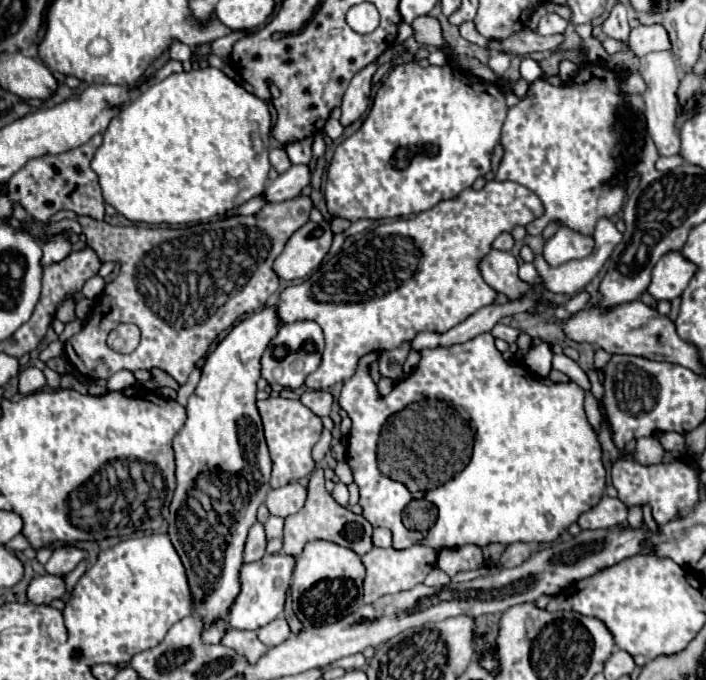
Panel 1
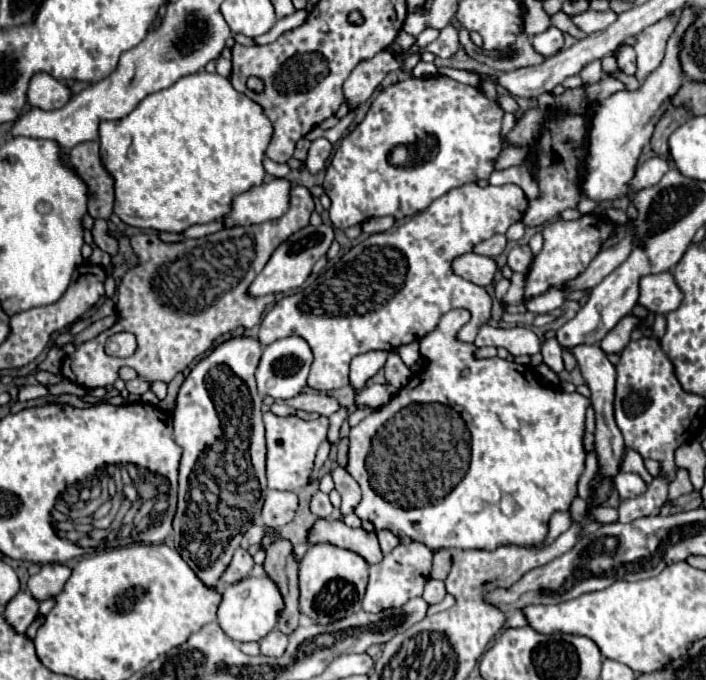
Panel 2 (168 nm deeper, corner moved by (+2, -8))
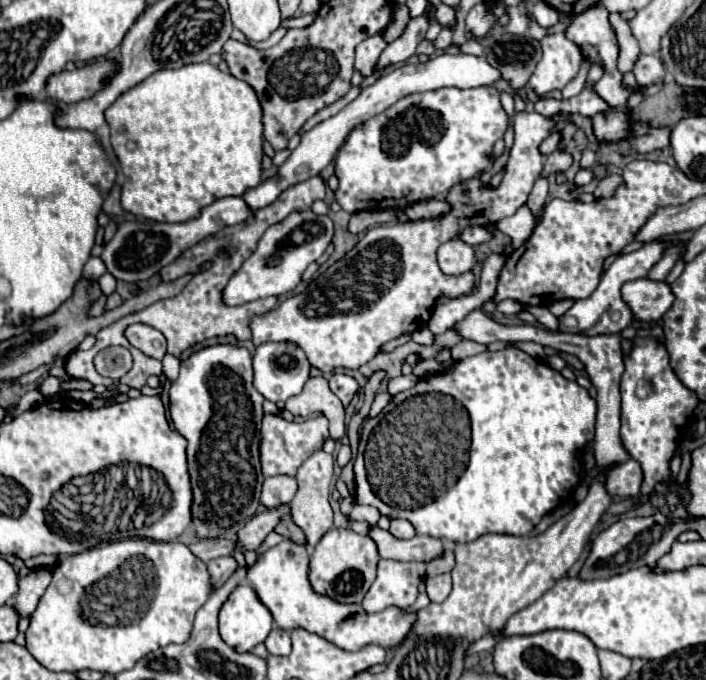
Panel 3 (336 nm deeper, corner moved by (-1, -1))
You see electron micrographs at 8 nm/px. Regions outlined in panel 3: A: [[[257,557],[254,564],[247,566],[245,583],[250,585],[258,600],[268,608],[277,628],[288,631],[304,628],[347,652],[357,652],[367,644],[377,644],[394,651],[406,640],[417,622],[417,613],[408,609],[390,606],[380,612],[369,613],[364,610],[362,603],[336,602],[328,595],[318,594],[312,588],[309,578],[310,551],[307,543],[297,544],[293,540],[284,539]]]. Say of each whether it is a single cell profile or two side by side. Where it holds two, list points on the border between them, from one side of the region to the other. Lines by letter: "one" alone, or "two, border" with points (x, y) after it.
A: one

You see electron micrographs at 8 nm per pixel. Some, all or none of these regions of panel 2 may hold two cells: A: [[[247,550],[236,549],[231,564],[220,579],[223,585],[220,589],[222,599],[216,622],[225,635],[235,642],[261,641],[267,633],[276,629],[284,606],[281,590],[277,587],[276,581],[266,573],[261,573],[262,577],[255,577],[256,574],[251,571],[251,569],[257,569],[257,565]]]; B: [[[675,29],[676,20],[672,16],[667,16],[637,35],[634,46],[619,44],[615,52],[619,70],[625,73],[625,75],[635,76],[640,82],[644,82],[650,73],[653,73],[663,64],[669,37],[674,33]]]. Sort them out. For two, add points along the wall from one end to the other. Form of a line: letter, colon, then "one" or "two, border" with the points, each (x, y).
A: two, border (253, 574), (238, 580), (223, 585)
B: two, border (633, 46), (635, 61), (635, 75)

